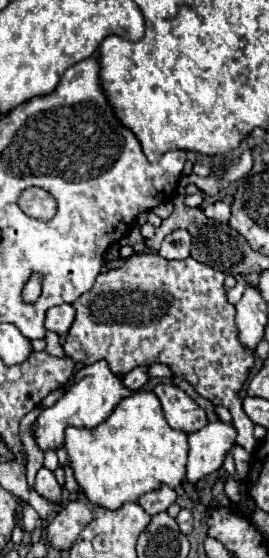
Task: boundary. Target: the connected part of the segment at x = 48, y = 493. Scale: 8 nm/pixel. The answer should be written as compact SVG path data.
M45 466L39 468L39 472L37 472L35 492L39 492L43 498L53 500L53 502L59 502L59 500L61 500L61 486L59 486L59 482L55 480L53 472L47 470Z

